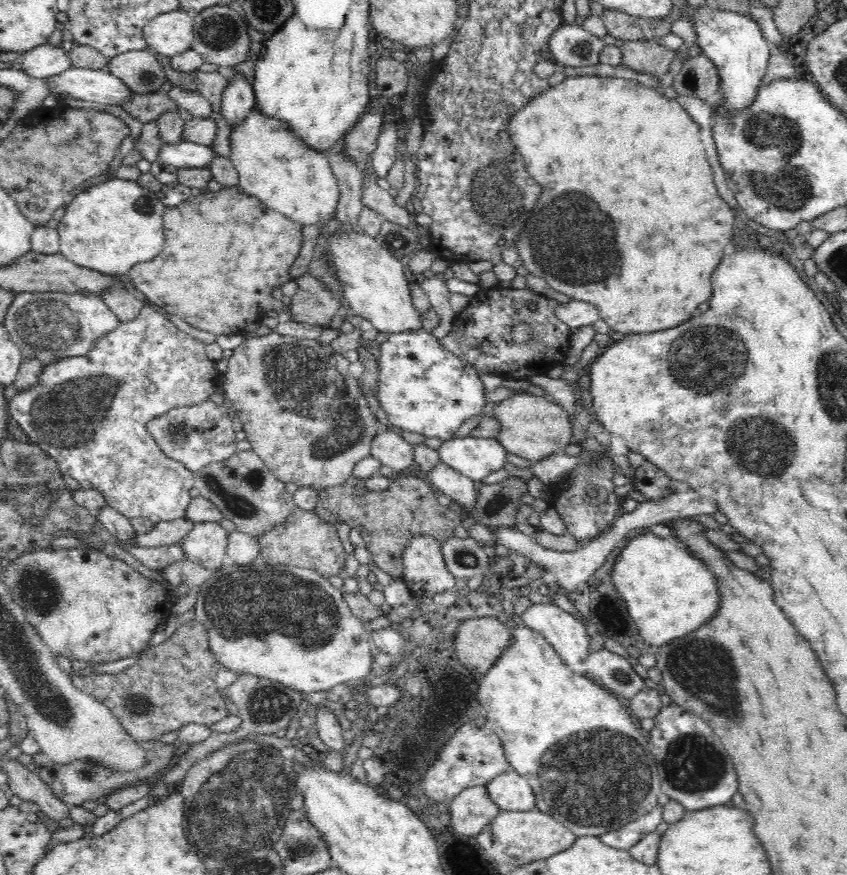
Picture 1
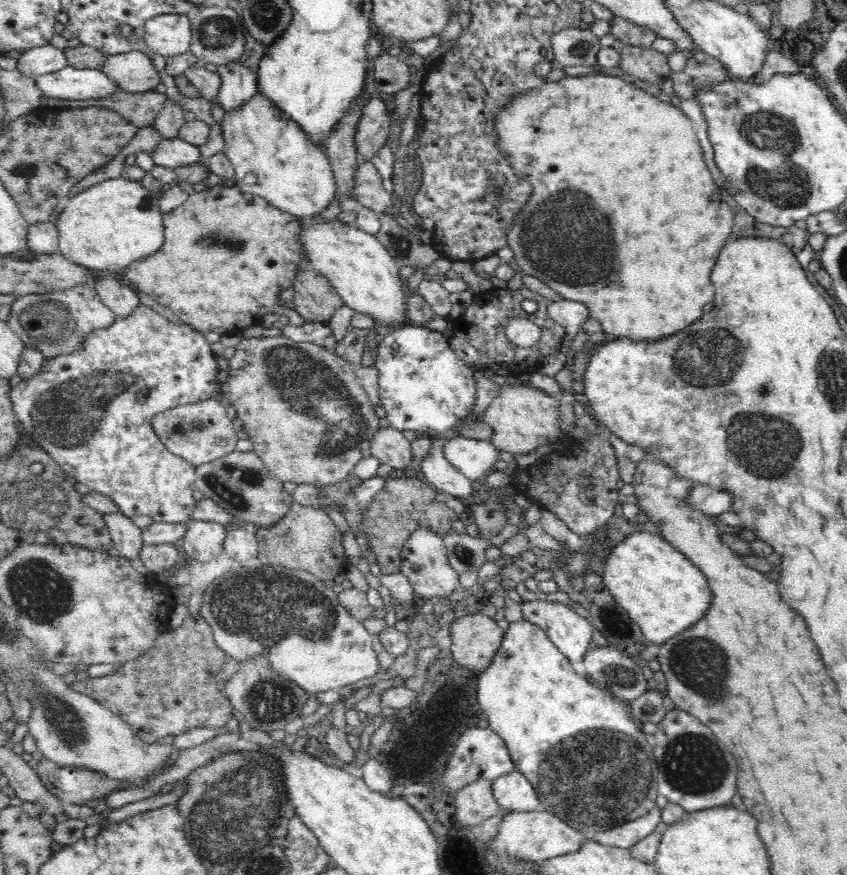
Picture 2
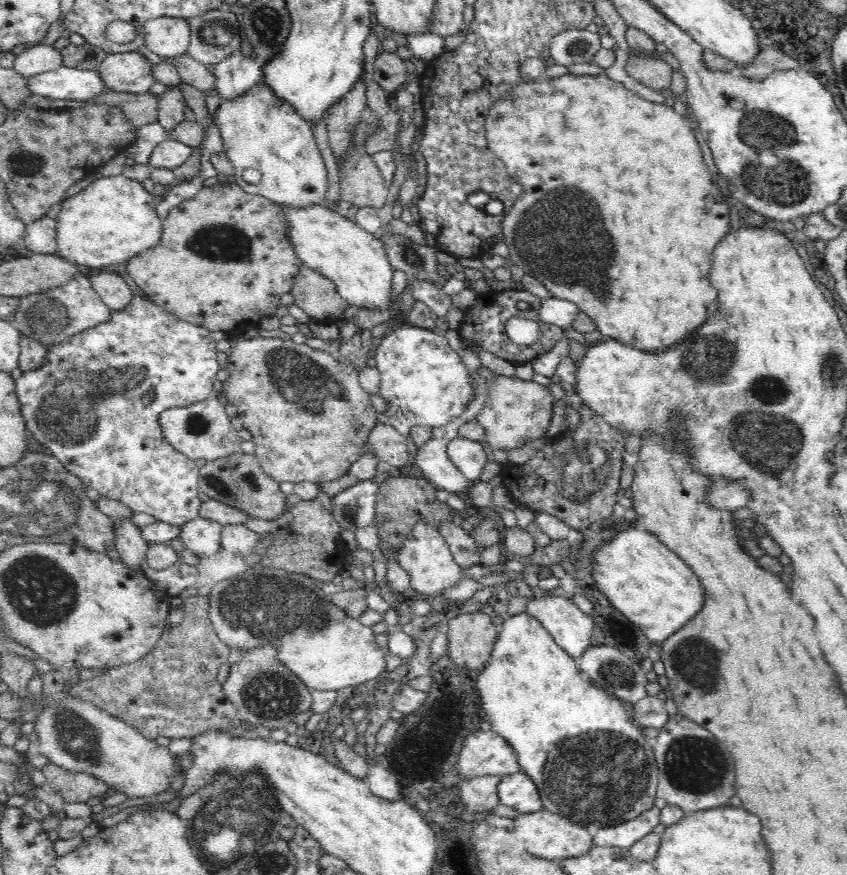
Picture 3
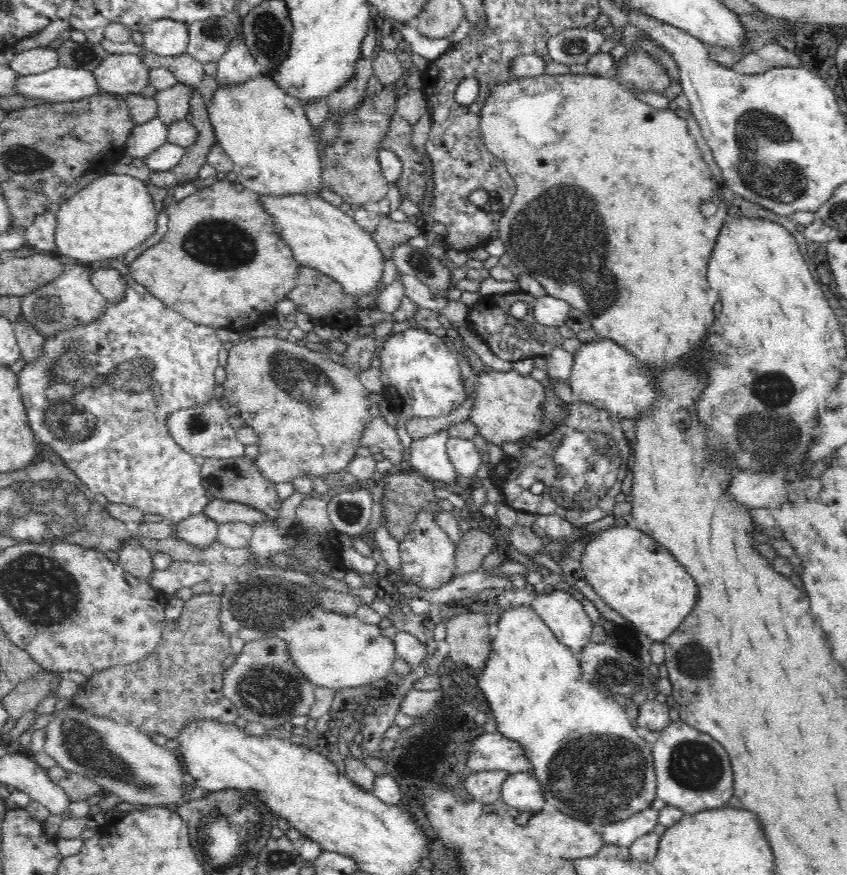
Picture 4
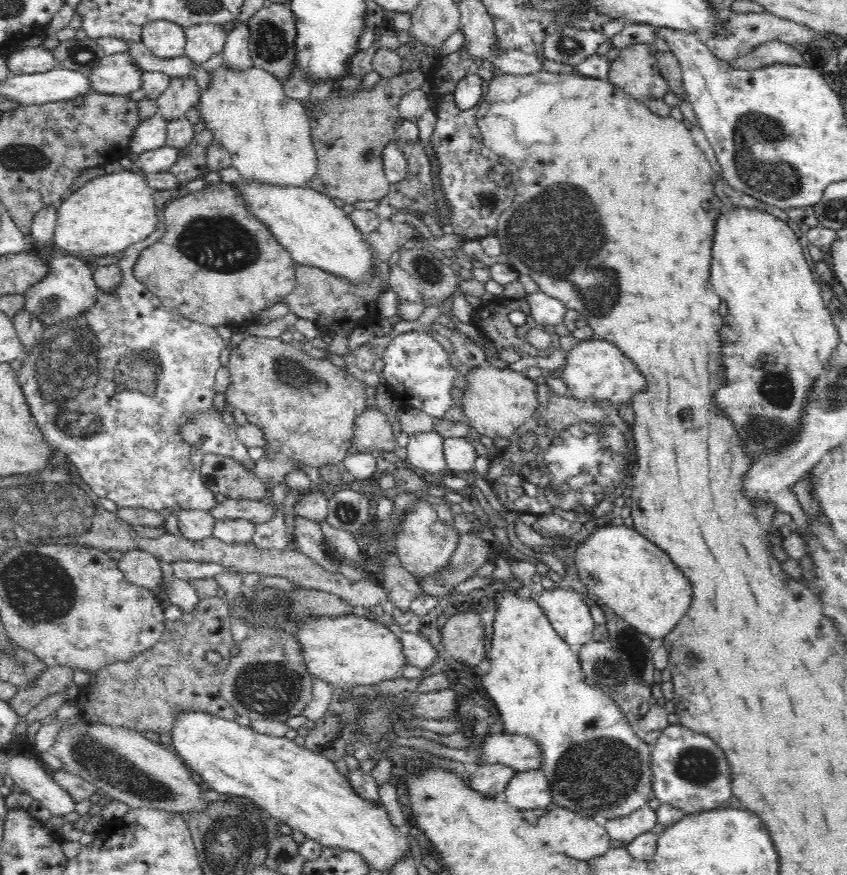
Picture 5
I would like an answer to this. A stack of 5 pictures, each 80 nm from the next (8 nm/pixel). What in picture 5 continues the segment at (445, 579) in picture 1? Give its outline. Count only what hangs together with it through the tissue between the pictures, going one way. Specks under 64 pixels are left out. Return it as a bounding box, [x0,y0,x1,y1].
[394,498,459,578]

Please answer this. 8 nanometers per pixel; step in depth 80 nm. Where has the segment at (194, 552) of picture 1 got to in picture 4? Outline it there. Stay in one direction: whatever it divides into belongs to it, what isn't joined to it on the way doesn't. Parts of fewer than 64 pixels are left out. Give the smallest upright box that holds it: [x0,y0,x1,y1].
[175,512,219,548]

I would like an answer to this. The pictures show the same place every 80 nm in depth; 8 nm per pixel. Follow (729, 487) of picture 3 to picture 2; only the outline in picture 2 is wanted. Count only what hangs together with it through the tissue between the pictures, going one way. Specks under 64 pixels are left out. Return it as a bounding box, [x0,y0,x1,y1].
[685,484,733,516]

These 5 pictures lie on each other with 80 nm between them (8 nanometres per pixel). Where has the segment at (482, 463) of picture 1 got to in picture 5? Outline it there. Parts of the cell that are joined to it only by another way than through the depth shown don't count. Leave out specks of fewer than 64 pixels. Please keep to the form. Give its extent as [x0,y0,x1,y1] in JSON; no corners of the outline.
[443,437,479,477]

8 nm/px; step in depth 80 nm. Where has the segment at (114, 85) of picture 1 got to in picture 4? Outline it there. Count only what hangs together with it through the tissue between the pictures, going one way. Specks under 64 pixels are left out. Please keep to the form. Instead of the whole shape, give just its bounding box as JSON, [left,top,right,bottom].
[14,66,100,103]

